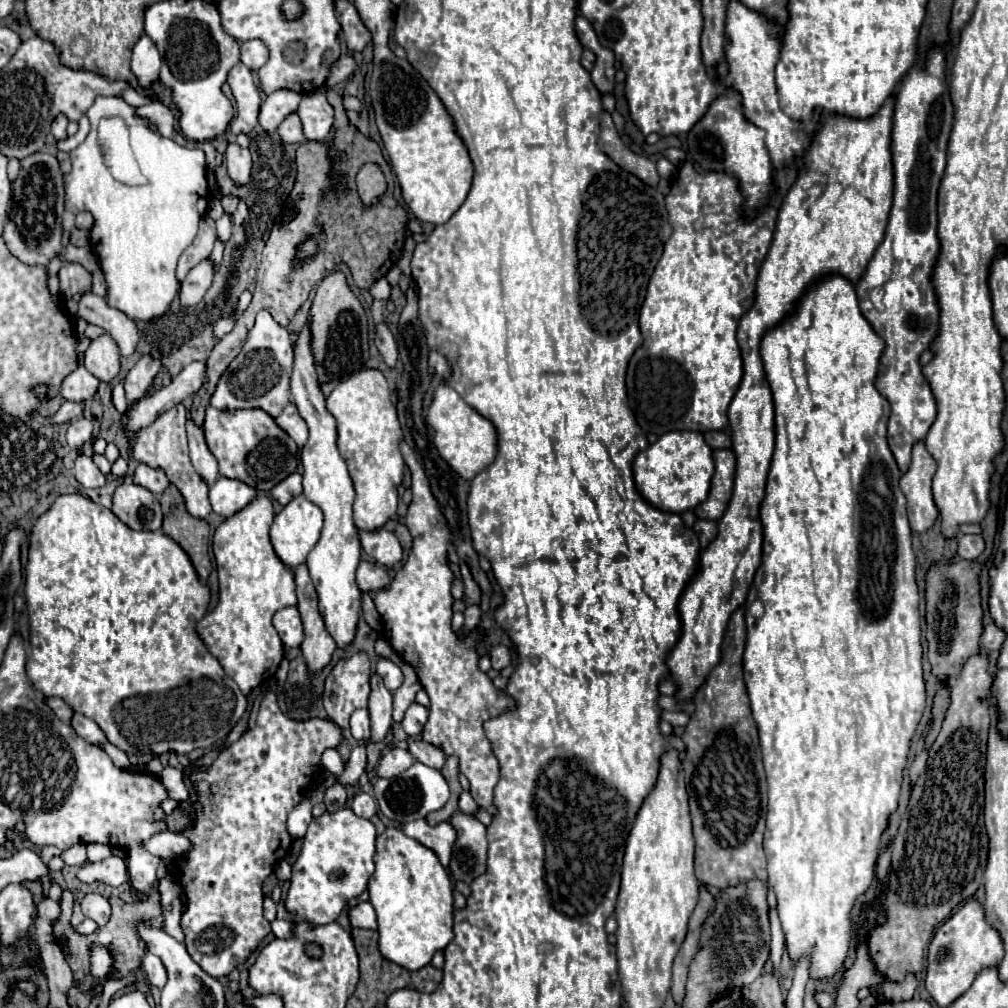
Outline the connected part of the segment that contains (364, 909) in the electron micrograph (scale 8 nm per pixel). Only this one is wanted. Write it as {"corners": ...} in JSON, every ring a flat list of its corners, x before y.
{"corners":[[361,902,359,906,351,908,349,920,351,920,351,926,355,928,371,928,371,930,377,928,377,914,369,902]]}

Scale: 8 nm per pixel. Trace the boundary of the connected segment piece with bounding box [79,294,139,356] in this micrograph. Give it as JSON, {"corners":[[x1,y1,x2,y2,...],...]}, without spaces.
{"corners":[[93,294,93,296,81,296,79,300,79,316,89,322,105,328,105,332,111,334,111,338,117,342,121,356,133,354,139,334,137,326,131,318,127,318,121,310,111,308,105,298]]}

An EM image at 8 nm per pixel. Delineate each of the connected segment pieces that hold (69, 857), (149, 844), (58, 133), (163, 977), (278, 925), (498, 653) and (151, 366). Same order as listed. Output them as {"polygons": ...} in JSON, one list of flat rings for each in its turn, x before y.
{"polygons":[[[75,844,75,846,67,848,61,854,61,858,69,866,83,866,83,864,87,864,87,846,85,844]],[[157,832,153,834,153,838,145,840,141,846,149,850,151,854,159,856,161,860,173,860,175,856,183,856,191,848,191,842,183,834]],[[59,114,59,116,53,120,53,124,51,124,51,134,53,134,55,138,67,138,67,132,65,132,67,124,69,124,69,120,65,118,65,114]],[[145,954,145,974,151,986,163,988,167,982,167,974,165,974,165,966,161,962,161,958,157,958,155,954]],[[273,920,271,922,271,930,277,938,291,938,293,936,293,930,295,930,295,924,291,920]],[[503,644,491,648,489,654,491,654,491,660,493,660,493,668,495,668,495,670,503,670,505,666,511,664,511,652,509,652,509,648,503,646]],[[145,354,137,360,137,364,129,370,129,374,125,378,125,392,127,392,129,402,145,396,147,388,155,380,159,368,161,368,161,362,157,358,153,358,151,354]]]}

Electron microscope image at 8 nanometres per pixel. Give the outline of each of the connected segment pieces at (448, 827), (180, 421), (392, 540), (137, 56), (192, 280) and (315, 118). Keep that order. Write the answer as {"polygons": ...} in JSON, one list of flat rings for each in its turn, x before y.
{"polygons":[[[425,818,409,822,409,824,401,824,401,830,419,840,423,846,431,848,437,856,439,862,447,868,453,856,453,842,457,840,457,830,453,830,451,822,441,822,437,826,429,826]],[[183,404,173,406,171,410,167,410,165,414,161,414,153,424,145,426,145,430,137,430,137,434,129,434,129,430,125,430,125,418,129,418,127,412,121,414,121,430,123,434,131,440,131,454,137,462,143,462,151,468,159,468,167,474,169,482,173,486,177,486,177,490,183,494,185,498,185,506,187,512,195,518,205,518,211,512,211,504,207,498,207,490,209,484,197,474,197,470,193,468,191,460,189,460,189,448,187,448,187,434,185,434,185,420,187,420,187,410]],[[385,528,381,530,359,530,363,550,381,566,393,566,401,562,403,550,397,536]],[[143,34,135,44,131,58,131,70,143,88,147,88,153,80,159,78,159,66,161,66,159,50,155,42,147,34]],[[209,258,201,260,181,282,181,292,179,292,181,304,195,306,213,284,213,278,215,278,215,264]],[[321,86,311,94,305,94,299,104,299,118,303,122,303,132,307,140,323,142,333,126,333,108,327,100,329,86]]]}

